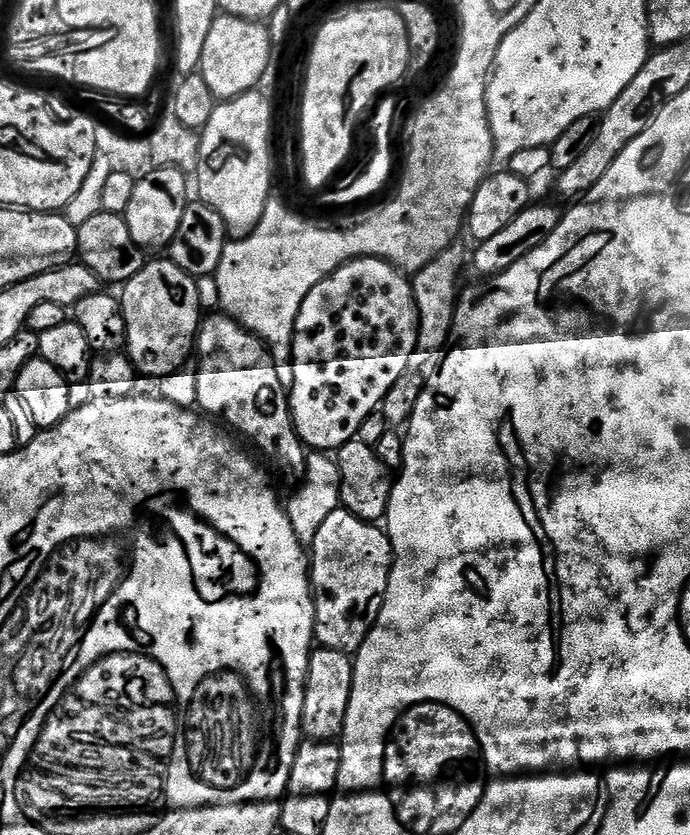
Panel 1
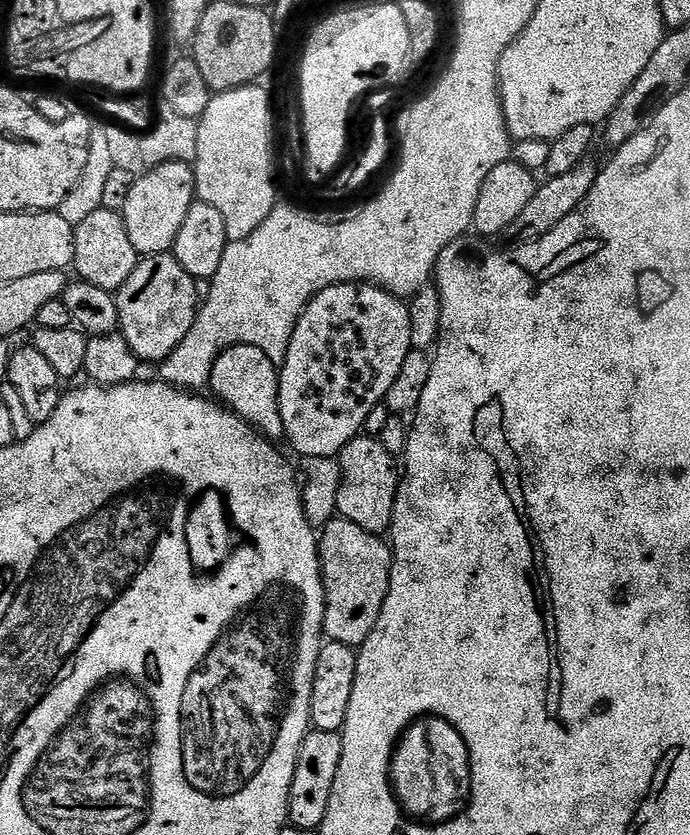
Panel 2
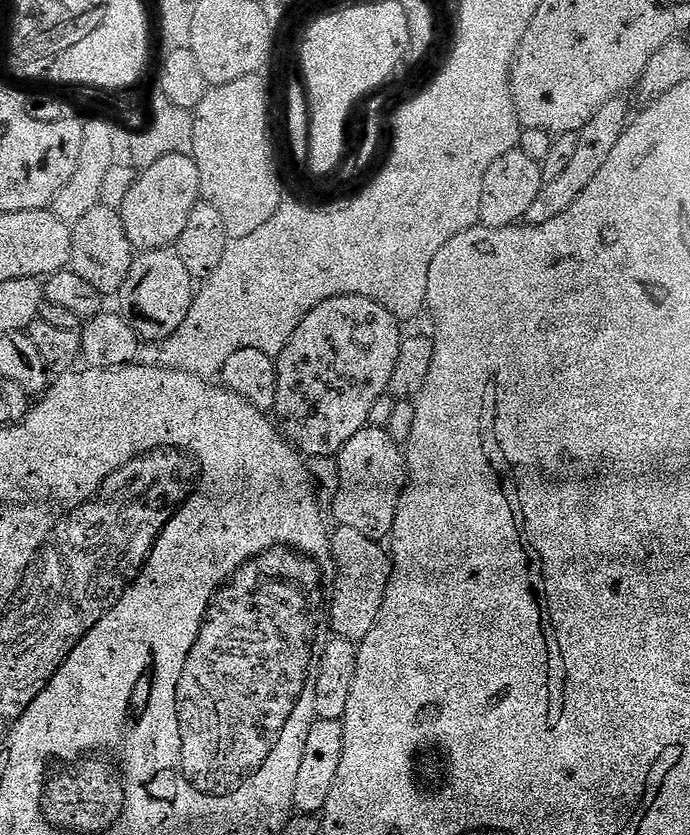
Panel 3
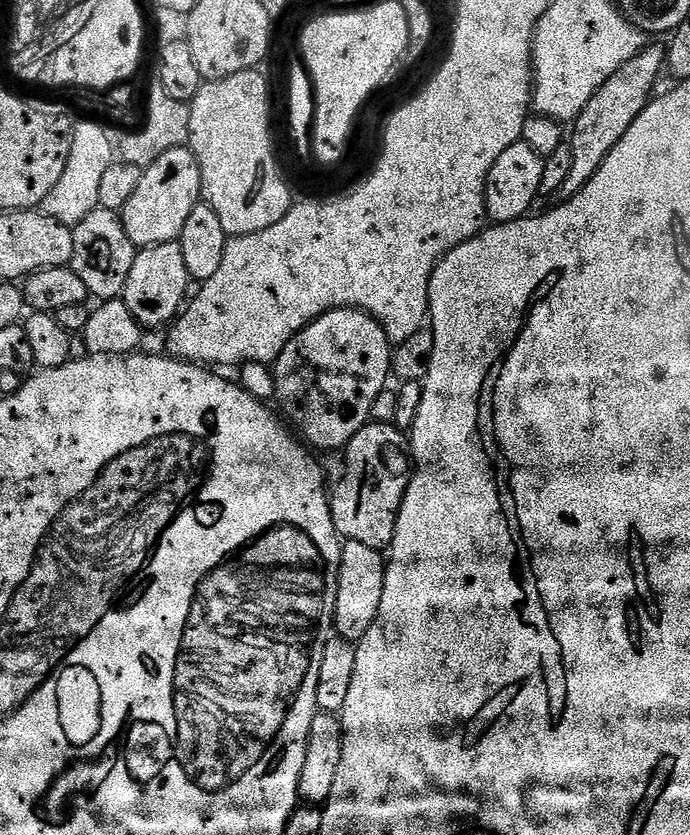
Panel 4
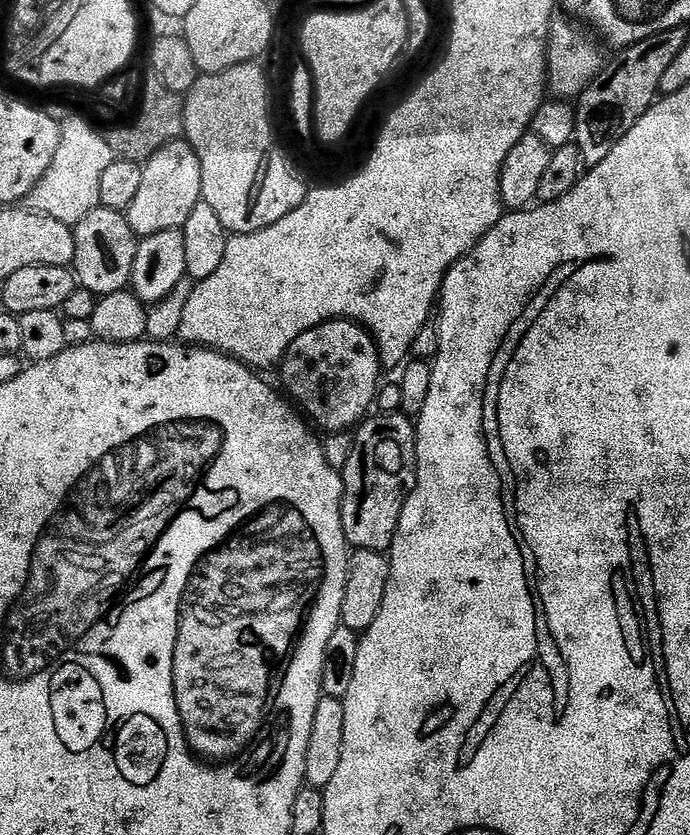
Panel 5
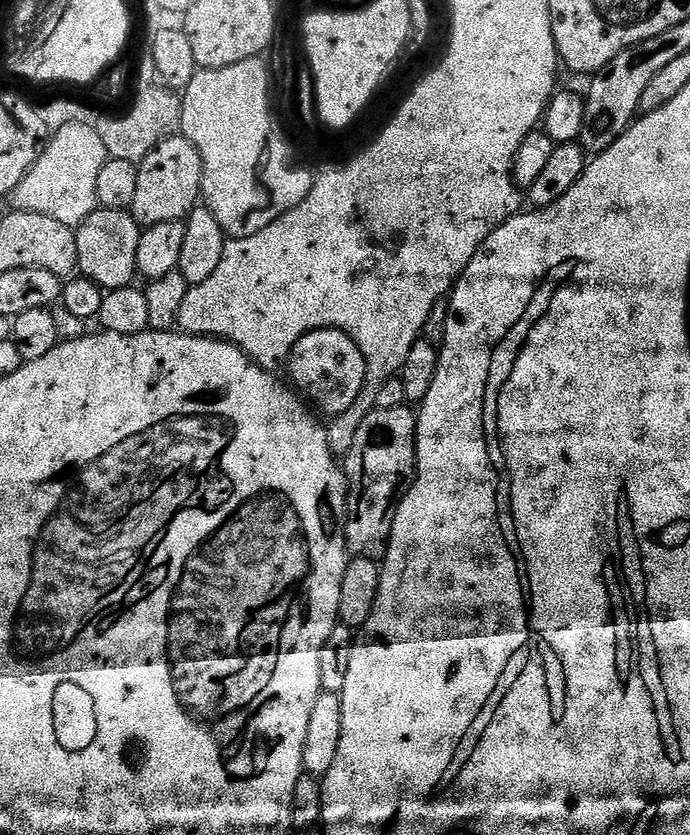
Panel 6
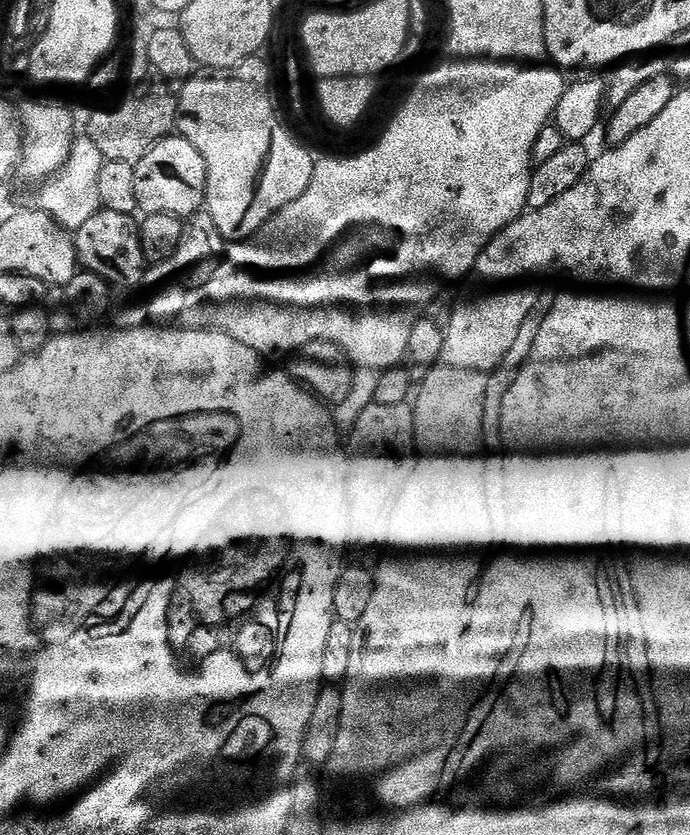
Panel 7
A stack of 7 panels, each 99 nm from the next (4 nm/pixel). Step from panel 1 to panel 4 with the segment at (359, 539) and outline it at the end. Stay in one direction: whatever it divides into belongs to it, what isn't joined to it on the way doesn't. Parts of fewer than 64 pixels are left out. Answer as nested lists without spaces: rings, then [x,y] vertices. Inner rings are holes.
[[[353,540],[343,541],[340,549],[340,573],[334,617],[335,635],[343,640],[358,642],[366,634],[366,630],[374,626],[378,618],[378,606],[382,606],[385,567],[386,556],[381,549],[362,546],[362,542]]]

